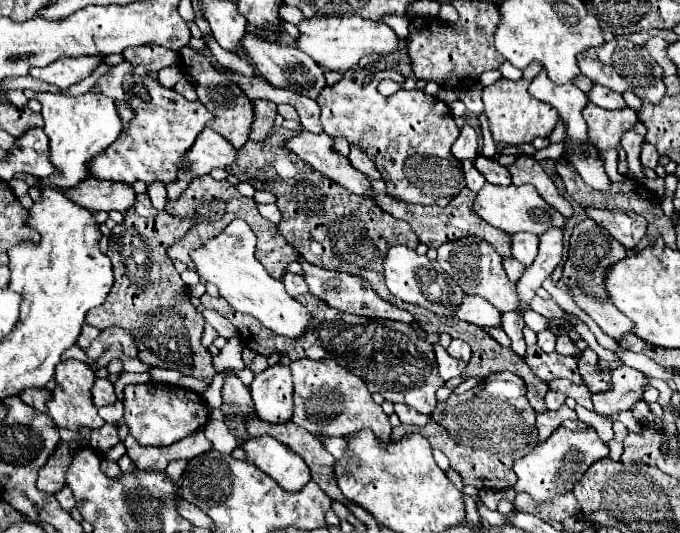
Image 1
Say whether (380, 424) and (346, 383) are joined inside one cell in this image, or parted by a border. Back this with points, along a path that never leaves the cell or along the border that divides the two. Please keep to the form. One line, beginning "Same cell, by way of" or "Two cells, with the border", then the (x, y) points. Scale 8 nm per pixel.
Same cell, by way of (378, 425)

